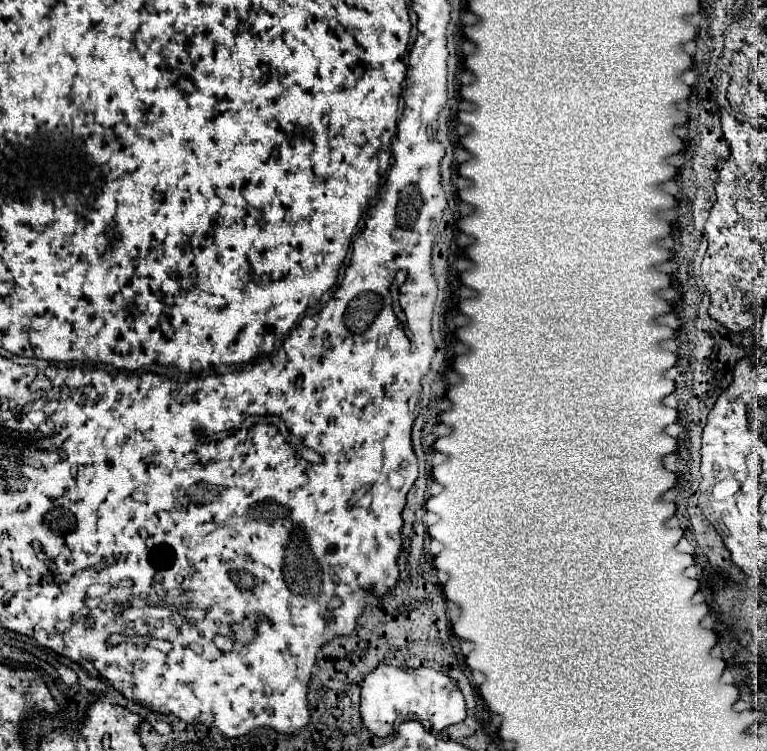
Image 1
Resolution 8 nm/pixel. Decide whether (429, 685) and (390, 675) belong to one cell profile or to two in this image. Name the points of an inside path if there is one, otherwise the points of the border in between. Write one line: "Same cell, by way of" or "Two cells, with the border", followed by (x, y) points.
Same cell, by way of (421, 687)

